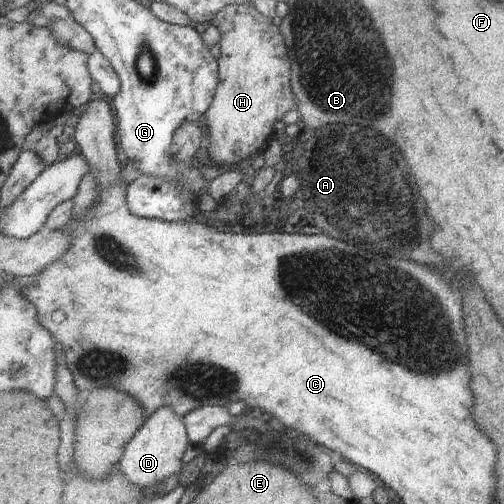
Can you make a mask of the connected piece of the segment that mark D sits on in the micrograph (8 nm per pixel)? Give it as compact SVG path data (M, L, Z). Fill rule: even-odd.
M161 408L146 420L138 435L127 446L126 455L118 465L118 469L127 476L127 480L145 489L153 485L159 486L161 481L171 475L178 476L183 468L183 454L190 445L186 424L171 408Z

